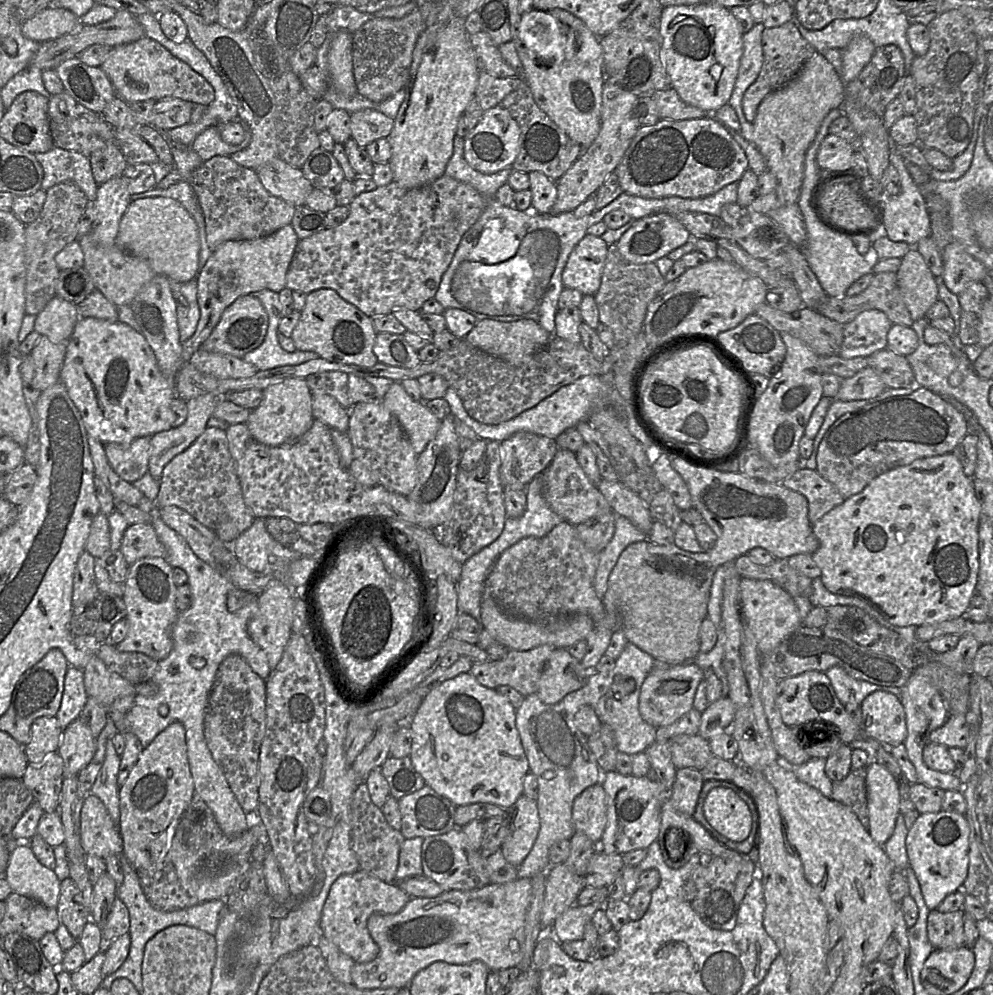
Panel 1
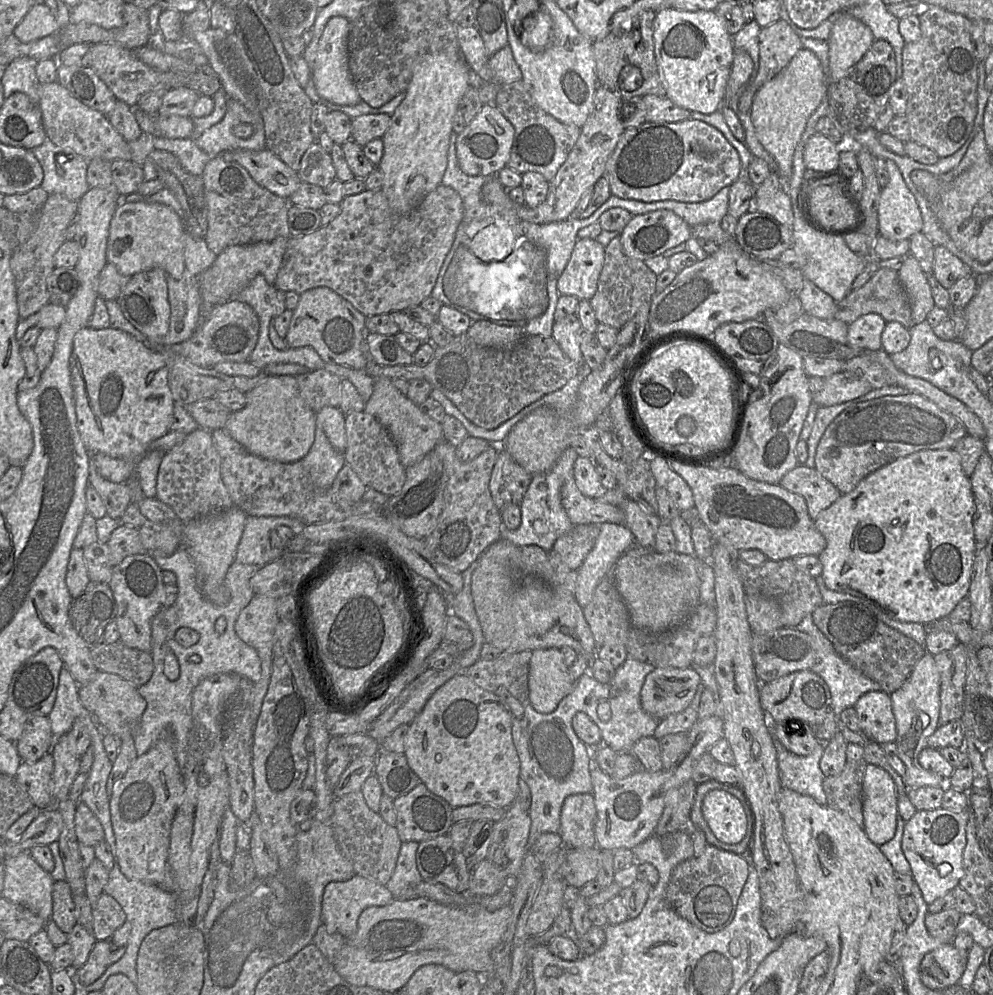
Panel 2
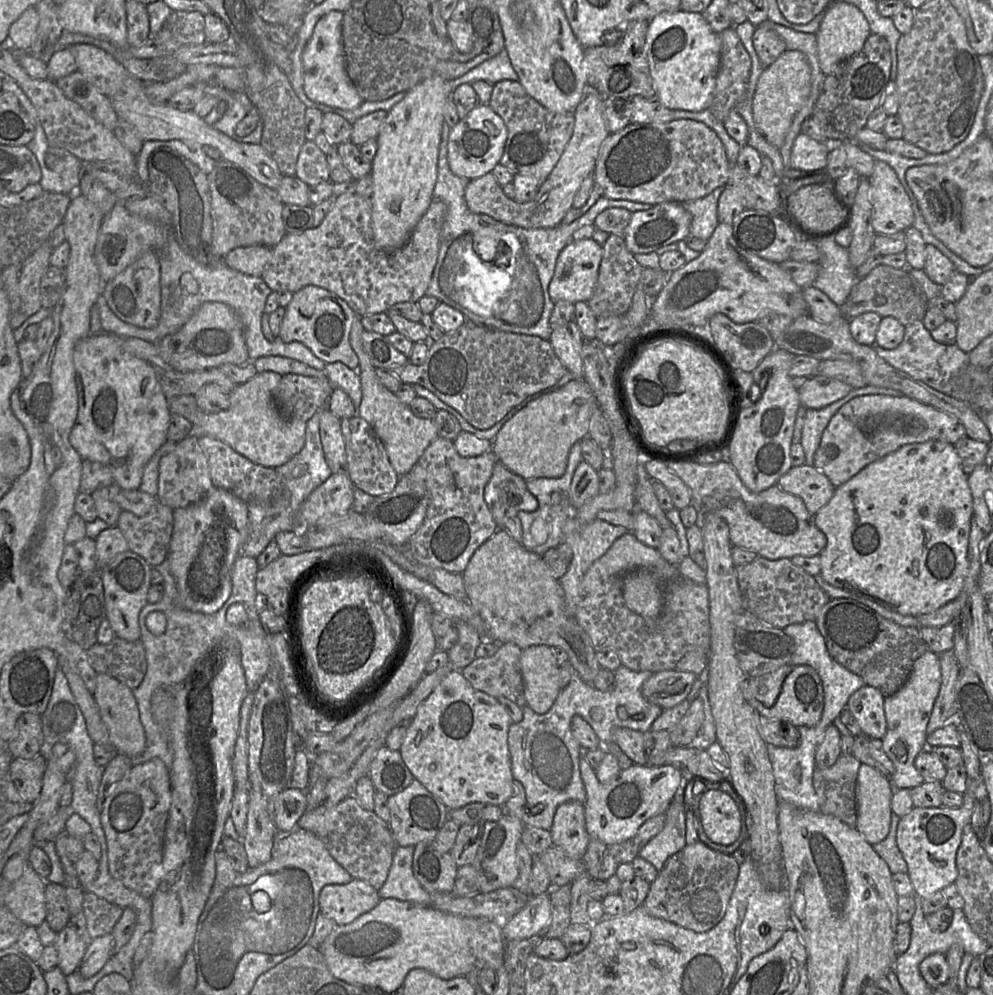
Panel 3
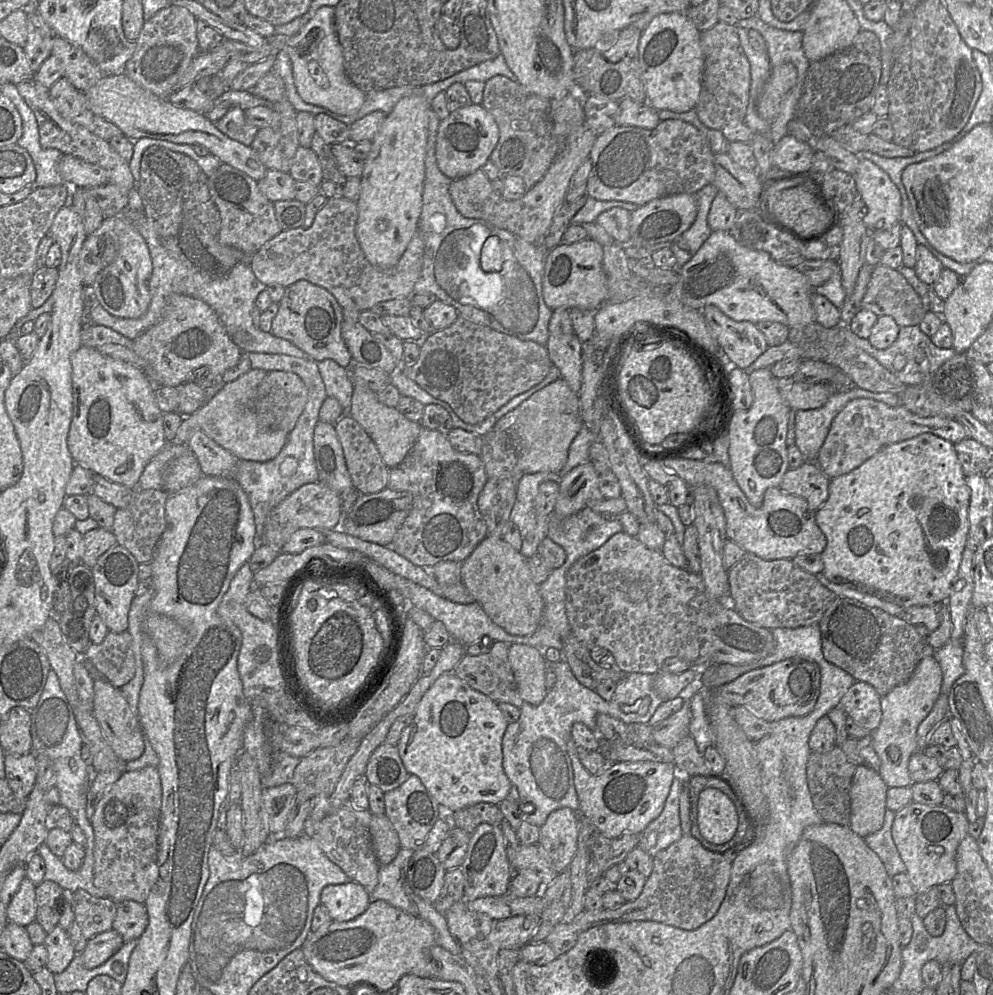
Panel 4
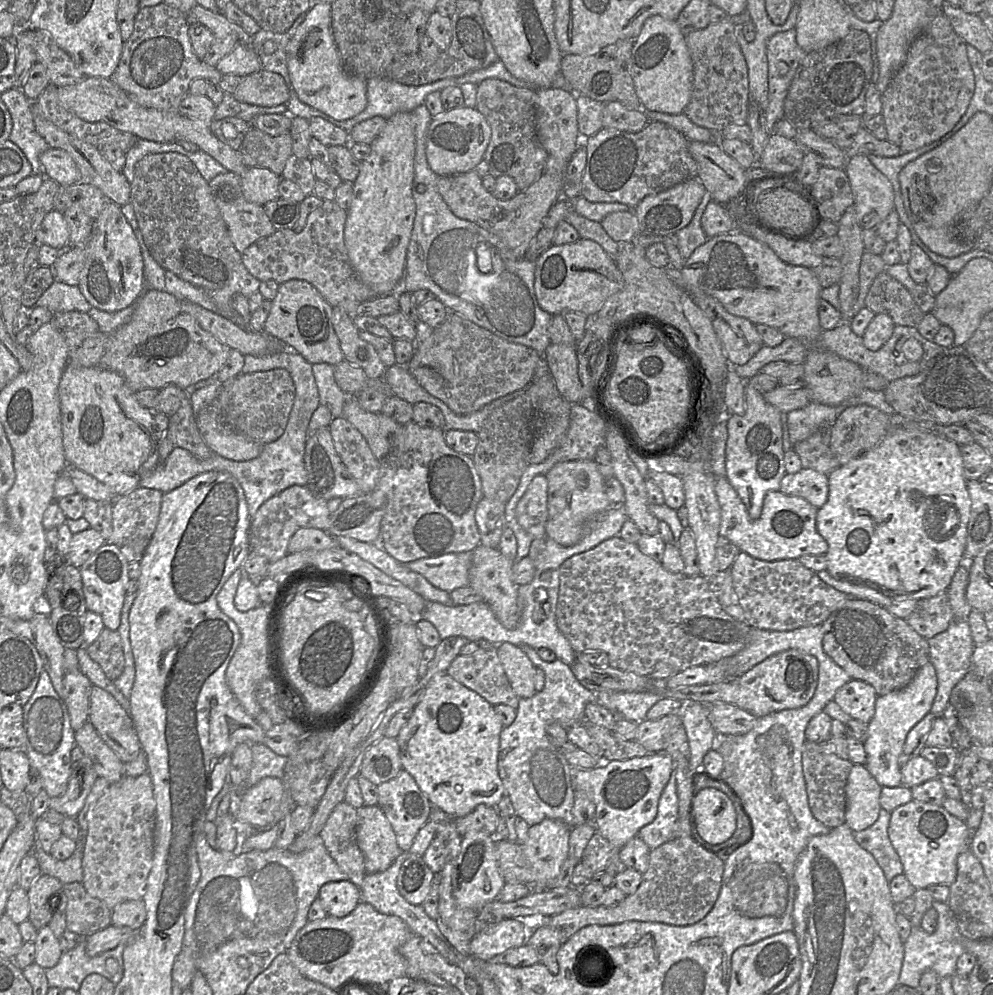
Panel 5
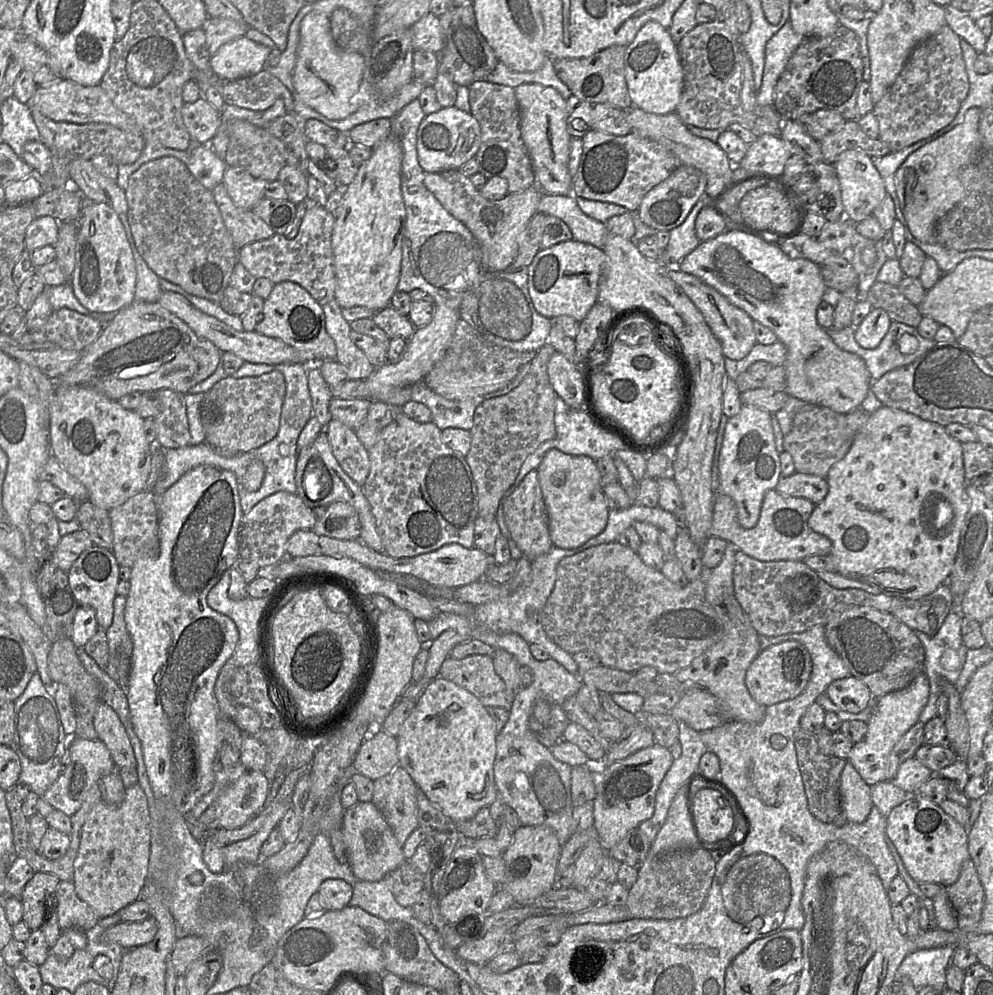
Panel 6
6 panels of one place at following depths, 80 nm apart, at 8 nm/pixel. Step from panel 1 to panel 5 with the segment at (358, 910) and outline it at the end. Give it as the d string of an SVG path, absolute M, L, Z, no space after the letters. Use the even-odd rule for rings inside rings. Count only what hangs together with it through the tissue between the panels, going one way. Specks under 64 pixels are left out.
M349 880L324 884L318 898L327 915L337 918L346 917L361 902L359 887Z

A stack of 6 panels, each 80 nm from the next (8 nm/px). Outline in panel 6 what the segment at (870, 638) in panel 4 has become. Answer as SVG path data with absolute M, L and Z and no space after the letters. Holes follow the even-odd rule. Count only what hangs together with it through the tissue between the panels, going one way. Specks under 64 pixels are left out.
M856 606L835 616L825 625L825 637L854 676L863 681L876 697L908 686L925 669L924 646L914 631L892 613L870 606Z

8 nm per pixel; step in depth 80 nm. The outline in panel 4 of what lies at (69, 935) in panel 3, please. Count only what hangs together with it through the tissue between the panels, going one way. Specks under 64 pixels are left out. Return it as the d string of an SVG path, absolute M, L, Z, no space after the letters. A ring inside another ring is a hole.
M59 926L47 933L43 945L48 952L46 967L53 974L63 972L77 954L67 931Z

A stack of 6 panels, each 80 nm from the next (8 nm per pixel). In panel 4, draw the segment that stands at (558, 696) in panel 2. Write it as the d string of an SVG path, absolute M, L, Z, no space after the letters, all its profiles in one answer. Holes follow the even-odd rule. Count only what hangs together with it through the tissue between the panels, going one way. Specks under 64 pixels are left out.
M512 644L508 659L521 699L533 706L539 705L548 693L545 685L548 668L543 651L524 644Z

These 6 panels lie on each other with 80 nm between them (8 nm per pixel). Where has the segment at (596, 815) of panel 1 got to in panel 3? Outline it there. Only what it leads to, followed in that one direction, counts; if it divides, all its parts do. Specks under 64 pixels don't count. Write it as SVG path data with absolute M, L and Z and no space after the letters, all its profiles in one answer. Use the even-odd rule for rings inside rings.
M575 800L562 803L555 811L549 831L554 847L570 858L581 860L591 838L586 829L584 803Z

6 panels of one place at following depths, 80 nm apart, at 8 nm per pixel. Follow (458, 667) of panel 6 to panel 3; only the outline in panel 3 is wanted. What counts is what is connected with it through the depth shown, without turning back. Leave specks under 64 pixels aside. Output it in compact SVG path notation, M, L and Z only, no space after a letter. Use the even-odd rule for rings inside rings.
M512 642L501 643L491 657L475 658L461 670L477 690L494 698L504 696L523 707L526 704L520 668L522 649Z

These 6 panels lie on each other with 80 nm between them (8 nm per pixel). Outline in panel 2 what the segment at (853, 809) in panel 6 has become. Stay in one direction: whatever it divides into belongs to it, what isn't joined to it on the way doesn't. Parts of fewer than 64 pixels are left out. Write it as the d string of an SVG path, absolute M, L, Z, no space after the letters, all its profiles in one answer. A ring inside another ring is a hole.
M867 764L863 778L863 830L878 847L890 841L897 826L897 795L891 776Z

